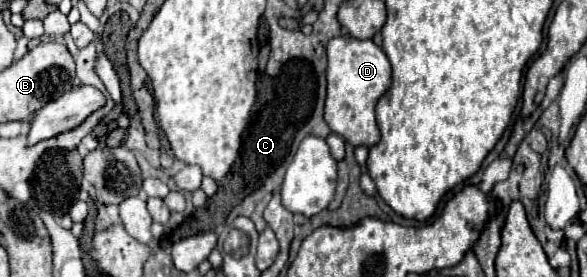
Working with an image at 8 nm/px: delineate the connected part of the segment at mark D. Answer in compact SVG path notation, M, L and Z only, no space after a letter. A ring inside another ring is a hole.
M337 35L327 43L327 101L325 121L333 133L341 135L351 145L371 147L379 141L375 121L375 105L391 87L391 63L387 55L371 39L355 39Z

